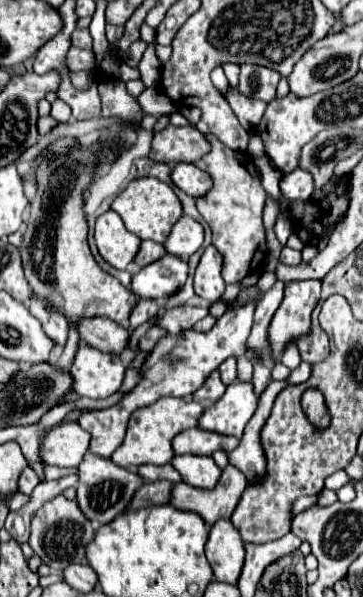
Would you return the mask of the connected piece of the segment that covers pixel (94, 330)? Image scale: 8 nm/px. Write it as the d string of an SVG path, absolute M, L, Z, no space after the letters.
M91 317L79 321L79 333L87 345L105 353L121 355L129 345L129 331L105 317Z

